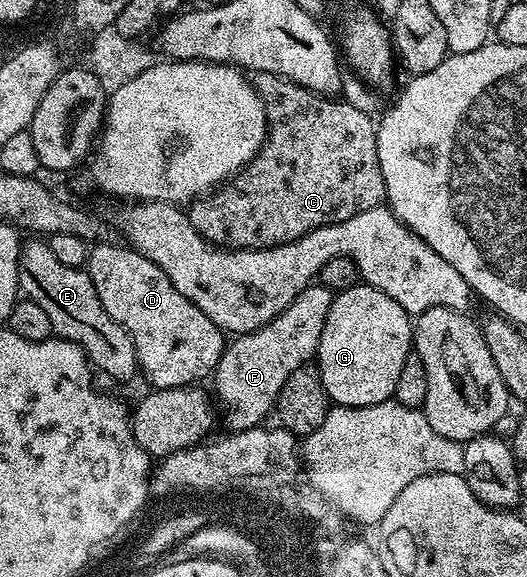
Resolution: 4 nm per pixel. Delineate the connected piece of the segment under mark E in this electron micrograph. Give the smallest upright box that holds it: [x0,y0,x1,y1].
[18,242,139,383]

